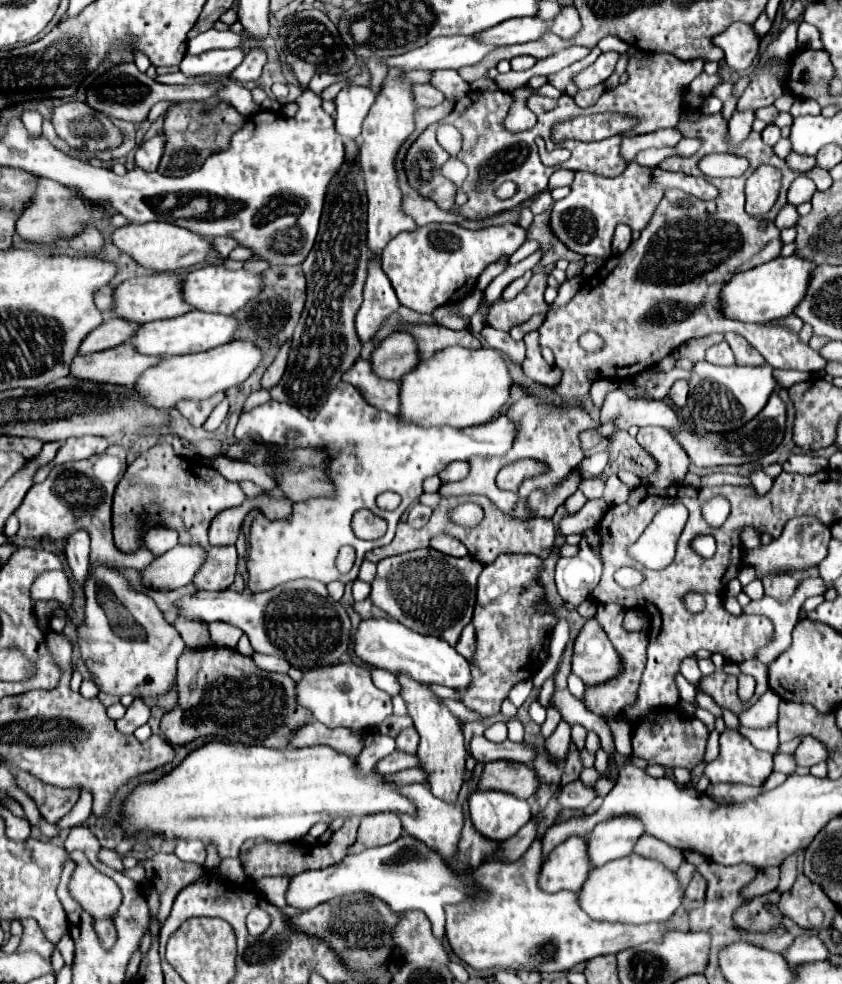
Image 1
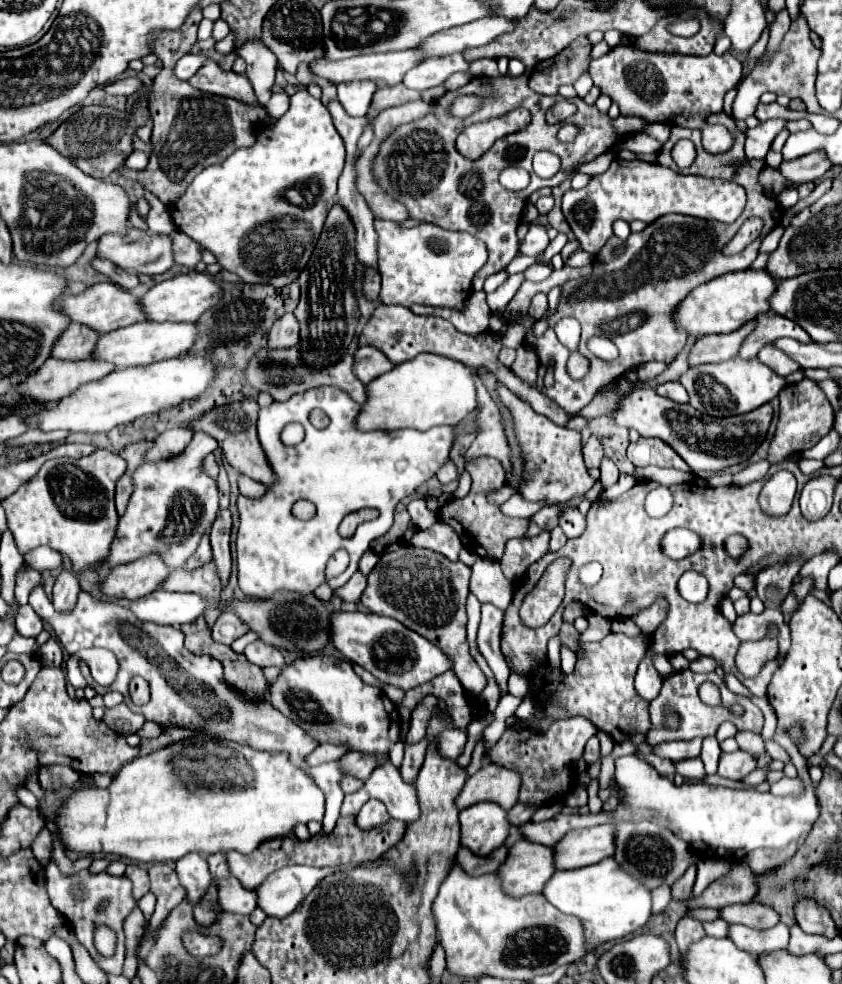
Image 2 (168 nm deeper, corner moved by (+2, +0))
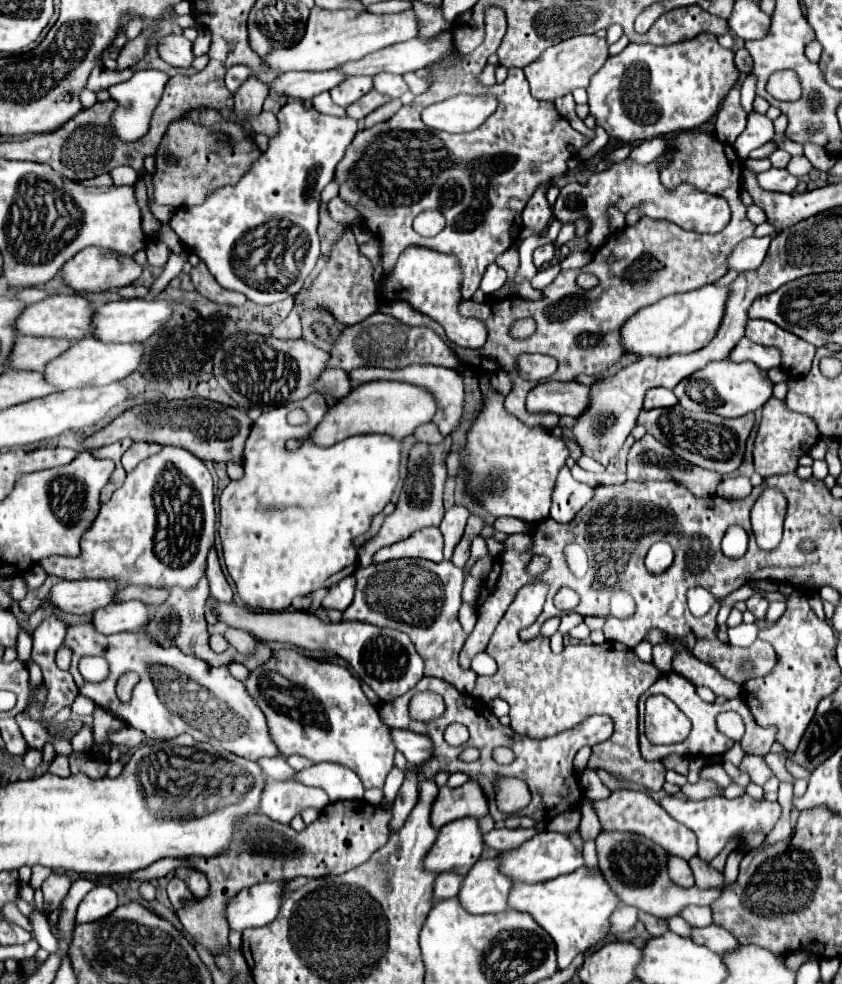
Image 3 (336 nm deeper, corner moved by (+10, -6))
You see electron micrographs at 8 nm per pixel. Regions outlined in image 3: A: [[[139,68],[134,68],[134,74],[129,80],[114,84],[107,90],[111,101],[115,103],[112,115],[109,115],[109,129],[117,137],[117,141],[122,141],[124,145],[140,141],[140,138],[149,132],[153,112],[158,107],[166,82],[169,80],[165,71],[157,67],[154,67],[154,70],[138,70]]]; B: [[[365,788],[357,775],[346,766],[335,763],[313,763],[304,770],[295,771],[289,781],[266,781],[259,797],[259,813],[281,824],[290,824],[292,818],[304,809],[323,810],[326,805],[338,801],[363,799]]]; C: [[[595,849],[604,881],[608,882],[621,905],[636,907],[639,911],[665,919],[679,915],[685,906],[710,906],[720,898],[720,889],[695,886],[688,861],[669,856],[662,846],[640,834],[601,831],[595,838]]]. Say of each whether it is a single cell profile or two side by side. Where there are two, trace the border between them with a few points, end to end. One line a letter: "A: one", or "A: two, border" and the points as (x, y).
A: one
B: two, border (290, 780), (320, 788), (327, 796), (329, 802)
C: two, border (669, 856), (666, 863), (667, 875), (678, 885), (684, 887), (694, 886)

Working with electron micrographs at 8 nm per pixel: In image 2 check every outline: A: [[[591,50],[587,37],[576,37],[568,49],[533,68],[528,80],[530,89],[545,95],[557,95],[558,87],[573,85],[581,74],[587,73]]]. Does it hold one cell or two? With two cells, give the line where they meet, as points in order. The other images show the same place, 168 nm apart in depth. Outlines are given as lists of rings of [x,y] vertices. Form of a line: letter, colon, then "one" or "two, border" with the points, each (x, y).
A: one

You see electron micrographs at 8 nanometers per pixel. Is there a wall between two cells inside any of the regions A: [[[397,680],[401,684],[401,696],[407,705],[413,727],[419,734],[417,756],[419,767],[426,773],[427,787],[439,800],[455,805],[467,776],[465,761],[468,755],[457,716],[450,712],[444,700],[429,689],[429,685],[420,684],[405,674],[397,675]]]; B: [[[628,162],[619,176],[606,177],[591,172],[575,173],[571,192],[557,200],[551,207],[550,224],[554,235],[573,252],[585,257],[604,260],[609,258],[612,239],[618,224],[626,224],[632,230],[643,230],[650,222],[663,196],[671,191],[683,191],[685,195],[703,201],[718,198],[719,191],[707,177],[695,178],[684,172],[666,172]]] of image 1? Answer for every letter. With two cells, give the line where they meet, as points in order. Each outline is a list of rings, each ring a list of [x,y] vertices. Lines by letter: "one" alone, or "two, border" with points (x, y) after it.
A: one
B: one

